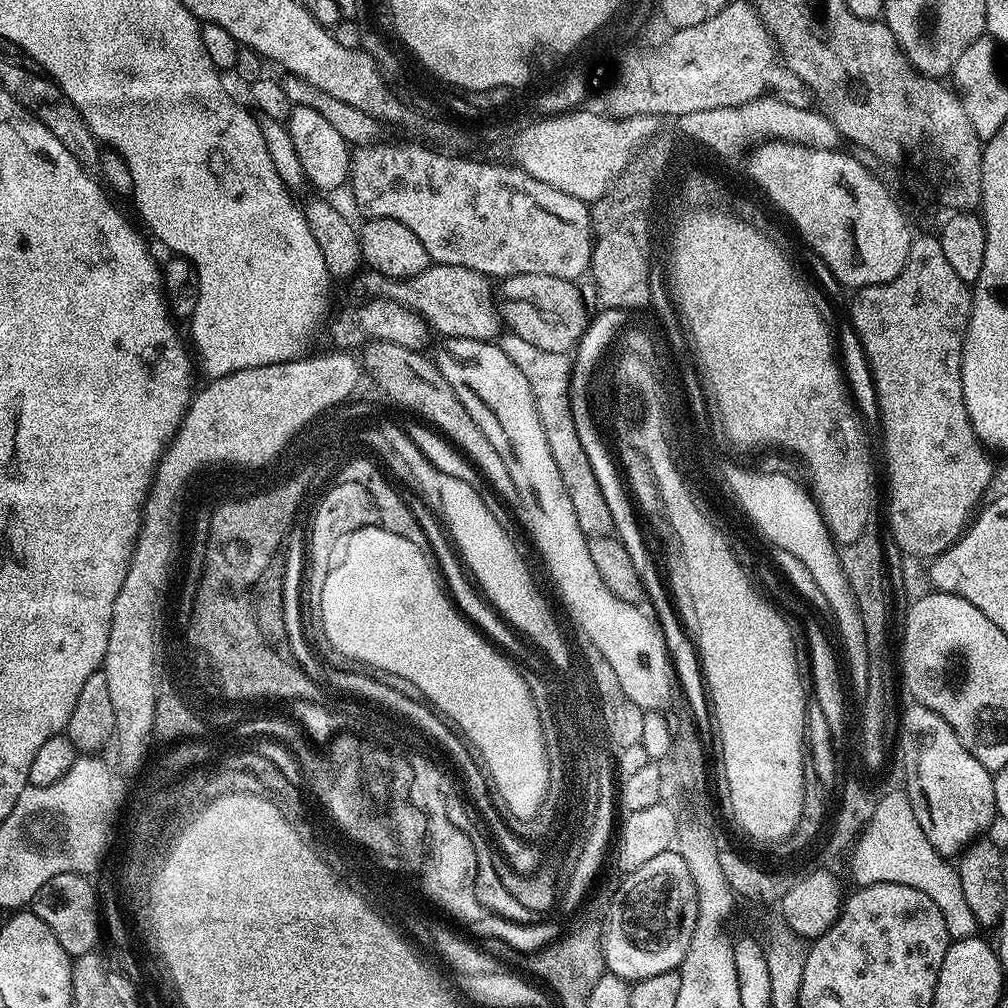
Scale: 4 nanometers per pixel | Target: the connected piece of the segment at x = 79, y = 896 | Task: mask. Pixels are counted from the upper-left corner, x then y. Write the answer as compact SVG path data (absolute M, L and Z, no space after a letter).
M78 873L58 874L38 890L30 903L31 911L54 930L62 950L73 958L93 951L100 940L100 928L102 932L102 904L96 901L96 888L90 881L87 875Z

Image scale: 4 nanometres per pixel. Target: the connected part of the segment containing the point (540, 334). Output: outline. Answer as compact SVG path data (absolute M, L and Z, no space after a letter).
M518 274L499 281L498 315L503 327L542 350L571 353L588 328L590 311L570 280L550 278L550 274Z

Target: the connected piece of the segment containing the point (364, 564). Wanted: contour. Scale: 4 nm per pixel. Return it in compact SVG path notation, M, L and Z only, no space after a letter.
M369 527L358 529L347 536L346 543L343 545L342 554L344 557L337 559L326 576L326 582L322 589L322 634L325 636L346 656L358 660L362 664L370 664L371 669L390 670L391 673L399 674L408 681L413 681L415 685L422 690L425 701L441 717L451 721L454 718L456 708L535 708L535 700L526 686L524 676L519 667L503 651L497 650L465 617L459 608L450 599L429 553L412 542L400 538L397 534L381 527Z

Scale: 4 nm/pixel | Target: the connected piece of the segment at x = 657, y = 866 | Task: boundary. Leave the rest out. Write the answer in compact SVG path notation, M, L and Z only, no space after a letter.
M669 850L650 858L646 866L638 866L638 870L627 873L623 879L608 904L608 917L602 920L605 969L629 982L675 973L690 950L690 938L698 918L698 898L694 878L690 878L690 866L686 866L679 851Z

